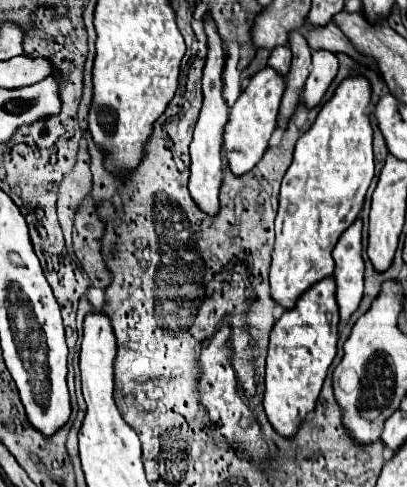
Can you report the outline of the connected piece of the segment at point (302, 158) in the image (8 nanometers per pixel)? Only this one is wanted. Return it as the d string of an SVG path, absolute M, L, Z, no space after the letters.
M348 77L336 89L334 97L320 109L316 123L306 131L296 143L294 161L288 167L282 189L280 189L280 209L276 217L276 245L272 251L270 265L270 297L284 309L292 309L296 299L310 289L320 279L326 279L334 271L332 249L338 237L356 221L364 205L366 191L374 177L372 159L372 127L366 115L370 103L370 85L364 77Z

